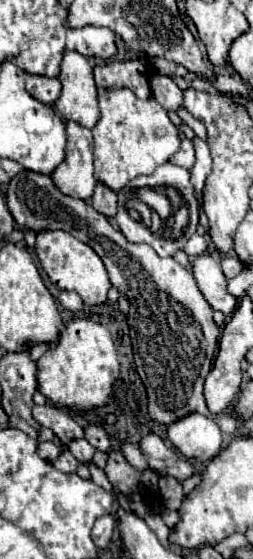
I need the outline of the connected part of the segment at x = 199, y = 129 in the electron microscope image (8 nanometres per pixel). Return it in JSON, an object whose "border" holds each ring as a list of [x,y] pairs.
{"border":[[[180,108],[180,110],[178,110],[178,116],[184,120],[184,124],[188,124],[188,126],[194,130],[194,134],[196,134],[200,140],[206,142],[206,126],[204,126],[200,120],[196,120],[194,116],[190,116],[190,112],[186,112],[186,108]]]}

